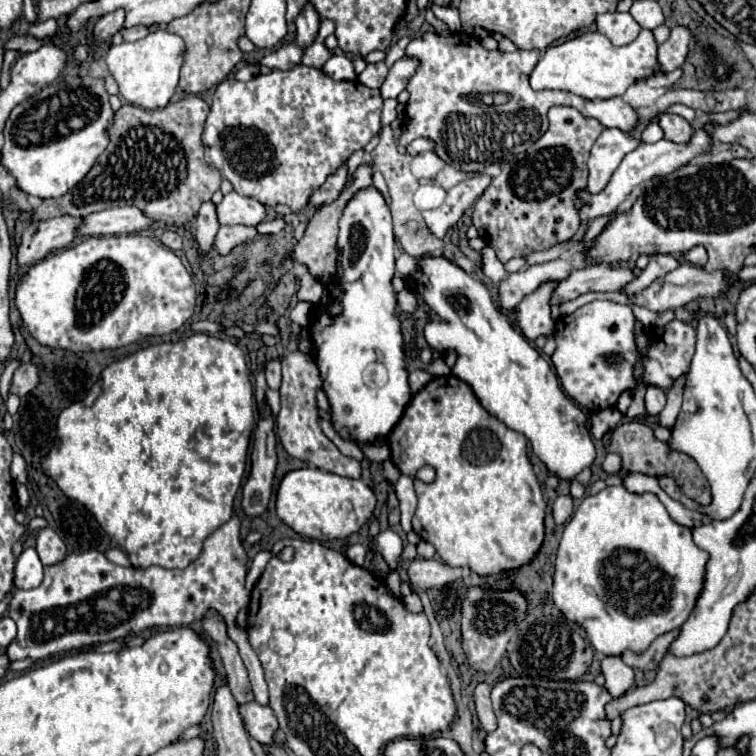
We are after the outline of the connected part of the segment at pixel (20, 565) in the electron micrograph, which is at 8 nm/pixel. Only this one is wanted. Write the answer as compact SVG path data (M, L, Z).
M26 548L16 560L14 586L16 588L36 588L42 582L42 562L36 548Z

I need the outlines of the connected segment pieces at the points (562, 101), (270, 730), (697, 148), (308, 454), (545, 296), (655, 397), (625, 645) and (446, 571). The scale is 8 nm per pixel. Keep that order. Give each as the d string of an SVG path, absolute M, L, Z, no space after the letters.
M426 32L414 38L408 48L406 56L420 60L414 76L408 82L410 100L406 104L406 118L400 136L400 152L406 152L406 146L420 136L432 138L436 142L436 154L450 166L470 168L480 164L500 164L510 154L518 154L534 144L542 136L542 124L552 106L570 106L576 108L582 116L592 116L600 120L606 128L620 128L624 132L632 130L638 122L636 112L632 106L624 104L620 98L612 100L584 100L576 94L564 90L532 90L528 84L528 76L532 68L536 68L536 60L540 60L538 50L516 50L512 54L502 50L486 50L482 42L470 34L450 34L440 36L436 32Z
M248 702L248 704L240 706L240 716L246 722L248 734L254 736L260 744L280 746L280 744L276 744L276 740L272 740L272 736L276 736L276 732L280 730L280 726L278 726L276 714L272 712L270 706Z
M722 112L722 114L700 114L698 118L694 118L694 122L692 122L692 126L694 126L694 130L696 130L696 134L692 136L692 140L690 140L690 144L674 144L674 142L670 142L670 140L660 140L660 142L656 142L656 144L640 144L636 150L628 153L620 166L618 166L616 172L614 172L614 176L612 176L612 180L610 180L610 184L606 186L606 190L602 190L600 194L596 194L596 196L590 196L588 192L580 192L580 200L582 202L590 202L590 206L582 206L580 208L580 218L582 218L582 222L586 222L586 220L592 220L592 218L598 218L598 216L610 216L622 202L624 202L624 198L632 192L632 188L636 188L636 186L640 186L640 184L644 184L644 182L648 182L650 178L656 178L656 176L666 176L668 172L674 172L676 168L682 168L684 164L688 164L692 158L696 158L698 154L702 154L702 152L708 152L710 150L710 144L712 144L712 140L708 138L708 134L702 130L702 126L706 124L706 122L716 122L716 124L726 124L726 122L730 122L730 120L734 120L734 118L738 118L740 116L740 112Z
M292 352L282 360L282 386L280 386L280 398L282 398L282 408L280 414L276 416L276 426L278 426L278 436L286 452L294 458L300 458L308 462L310 466L316 466L324 472L332 472L338 476L348 476L348 478L360 478L362 476L362 466L358 460L344 456L332 440L328 440L318 426L318 408L316 408L316 390L322 386L318 380L318 368L302 352Z
M558 280L540 284L516 308L518 326L528 340L536 340L538 336L548 338L554 332L554 320L550 314L550 298L552 298L552 288L556 288L556 284Z
M648 386L646 390L646 410L650 416L658 416L666 404L666 394L660 388Z
M608 486L596 496L586 496L564 528L556 556L552 600L568 620L584 628L588 642L604 656L622 656L624 650L640 654L656 636L676 630L688 620L704 590L704 564L708 564L708 552L692 544L692 530L676 524L658 496Z
M416 558L408 566L408 578L414 588L428 590L428 588L442 588L454 580L458 580L462 574L462 568L448 566L440 560L424 560Z

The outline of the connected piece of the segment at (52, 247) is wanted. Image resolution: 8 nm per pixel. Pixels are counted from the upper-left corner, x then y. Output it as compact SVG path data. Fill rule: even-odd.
M58 216L52 220L34 222L22 236L18 248L18 264L30 266L58 250L72 246L80 224L84 224L84 218L76 216Z

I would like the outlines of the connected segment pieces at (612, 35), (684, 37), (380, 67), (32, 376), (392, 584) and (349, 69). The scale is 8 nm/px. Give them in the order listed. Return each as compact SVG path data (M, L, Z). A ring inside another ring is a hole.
M620 12L600 14L596 18L596 26L598 26L598 32L604 34L616 46L630 44L632 40L636 40L640 32L638 22L630 14L620 14Z
M686 26L672 28L670 38L658 48L658 64L664 72L672 72L684 64L688 56L688 46L692 40L692 30Z
M384 62L368 64L366 70L358 76L358 82L364 84L364 86L368 86L368 88L380 88L386 76L388 76L388 66Z
M24 362L14 372L10 392L18 396L26 396L32 392L32 388L36 388L36 384L40 384L40 366L34 362Z
M397 567L396 570L393 570L389 573L385 582L386 582L388 589L396 597L401 598L400 586L401 586L402 580L399 575L399 567Z
M334 54L322 68L330 78L334 80L354 80L356 72L354 72L354 64L348 56L344 54Z

